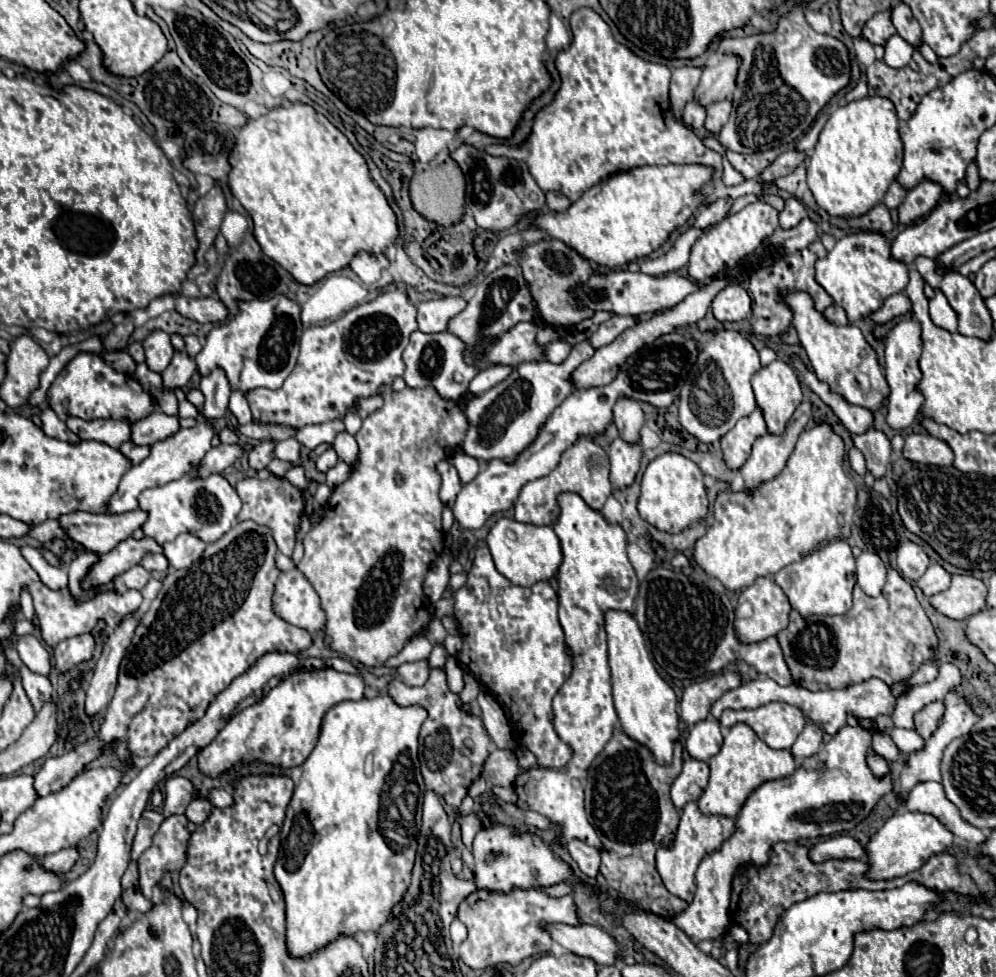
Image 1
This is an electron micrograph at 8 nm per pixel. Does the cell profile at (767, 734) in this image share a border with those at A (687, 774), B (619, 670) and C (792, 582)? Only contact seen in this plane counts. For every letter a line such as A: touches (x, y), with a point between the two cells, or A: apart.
A: apart
B: apart
C: apart

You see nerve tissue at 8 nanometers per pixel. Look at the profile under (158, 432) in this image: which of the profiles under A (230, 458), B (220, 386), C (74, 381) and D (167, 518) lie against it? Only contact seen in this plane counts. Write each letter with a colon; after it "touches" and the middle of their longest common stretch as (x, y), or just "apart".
A: apart
B: apart
C: touches (145, 417)
D: apart

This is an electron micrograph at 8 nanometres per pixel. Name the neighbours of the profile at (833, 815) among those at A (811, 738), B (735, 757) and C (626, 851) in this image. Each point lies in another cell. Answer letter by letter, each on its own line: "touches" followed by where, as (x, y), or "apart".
A: touches (816, 752)
B: touches (763, 782)
C: touches (678, 912)

